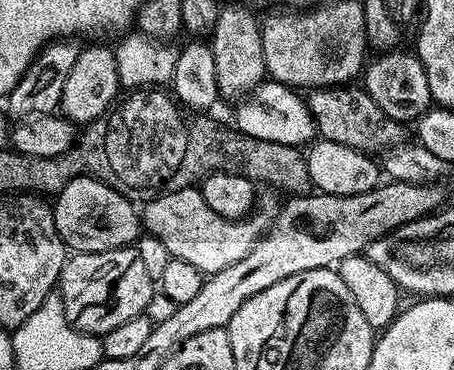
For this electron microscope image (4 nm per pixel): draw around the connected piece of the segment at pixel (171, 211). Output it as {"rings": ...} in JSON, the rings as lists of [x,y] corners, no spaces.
{"rings":[[[173,187],[171,191],[153,195],[149,199],[153,200],[145,206],[144,212],[142,208],[143,231],[158,238],[158,242],[166,246],[173,260],[190,262],[205,274],[226,270],[226,266],[234,266],[234,262],[246,258],[246,254],[254,250],[254,246],[274,219],[271,211],[268,213],[260,212],[261,210],[253,211],[242,220],[222,218],[222,214],[214,214],[214,210],[210,210],[199,187]]]}

